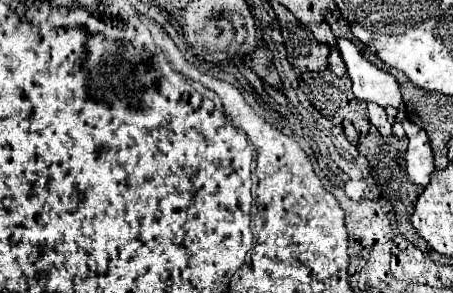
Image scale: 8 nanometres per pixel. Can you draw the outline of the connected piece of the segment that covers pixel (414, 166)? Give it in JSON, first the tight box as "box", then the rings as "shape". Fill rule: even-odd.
{"box":[405,131,433,185],"shape":[[[419,131],[417,135],[409,137],[409,147],[405,151],[405,163],[407,163],[407,177],[415,185],[427,185],[429,175],[433,171],[433,151],[429,145],[429,137],[425,131]]]}

